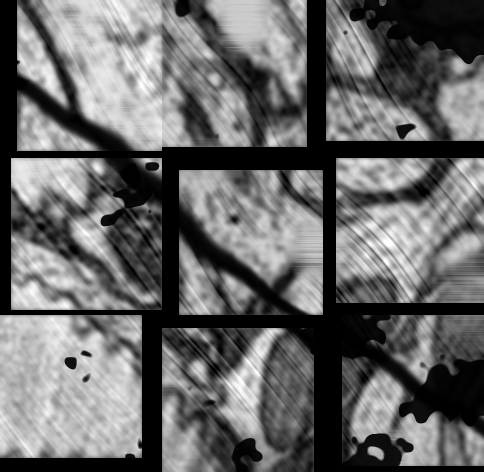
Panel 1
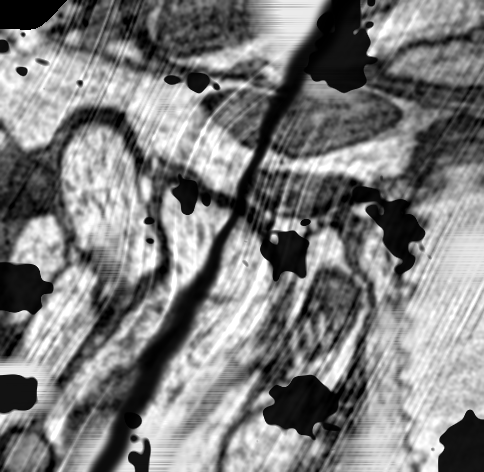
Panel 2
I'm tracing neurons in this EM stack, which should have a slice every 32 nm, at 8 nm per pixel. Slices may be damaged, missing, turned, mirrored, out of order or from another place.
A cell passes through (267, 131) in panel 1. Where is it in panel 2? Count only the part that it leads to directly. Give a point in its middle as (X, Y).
(100, 177)

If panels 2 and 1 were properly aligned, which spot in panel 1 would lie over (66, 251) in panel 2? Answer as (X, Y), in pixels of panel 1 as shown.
(338, 64)

